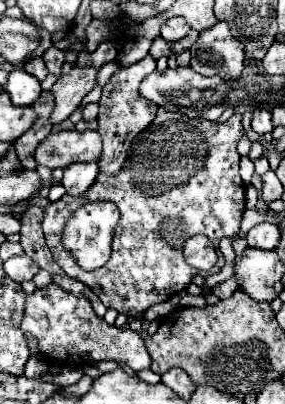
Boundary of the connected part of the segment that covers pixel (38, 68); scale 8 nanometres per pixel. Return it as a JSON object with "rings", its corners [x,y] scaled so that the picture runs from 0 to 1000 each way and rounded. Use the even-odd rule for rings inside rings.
{"rings":[[[116,141],[102,151],[88,151],[88,166],[81,166],[95,181],[109,181],[116,191],[130,191],[137,200],[151,200],[165,191],[165,166],[158,166],[158,151],[151,141]]]}

